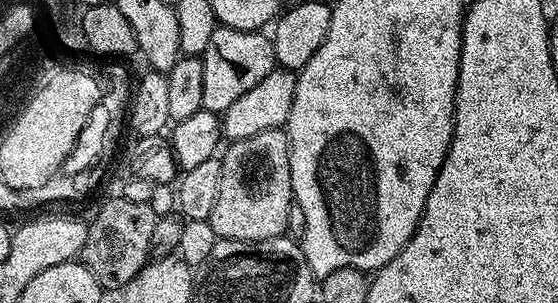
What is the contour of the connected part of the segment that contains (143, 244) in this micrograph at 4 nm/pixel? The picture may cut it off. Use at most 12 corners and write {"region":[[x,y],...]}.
{"region":[[114,196],[88,223],[79,258],[101,287],[150,261],[159,219]]}

